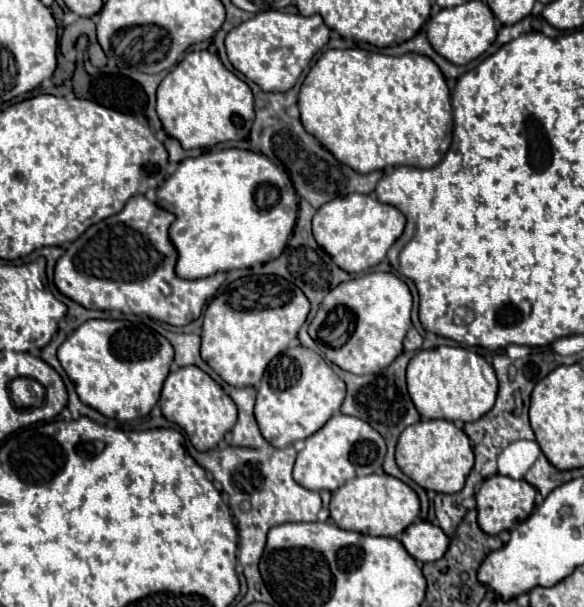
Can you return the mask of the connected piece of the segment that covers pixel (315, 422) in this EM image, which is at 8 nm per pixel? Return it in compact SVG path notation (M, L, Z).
M304 346L288 348L266 368L256 398L256 420L262 436L276 448L286 448L296 440L306 440L334 416L346 396L346 384L324 362L324 358Z

